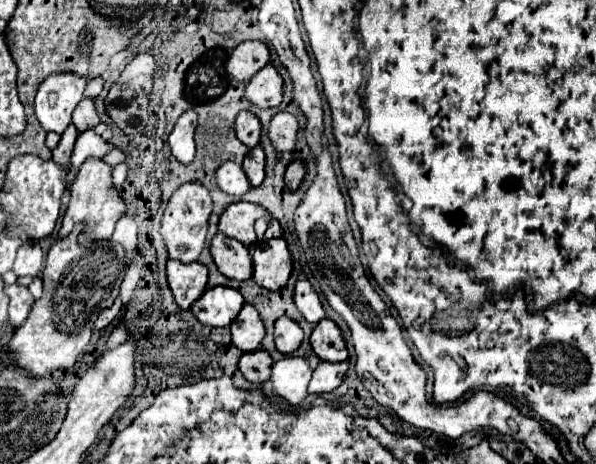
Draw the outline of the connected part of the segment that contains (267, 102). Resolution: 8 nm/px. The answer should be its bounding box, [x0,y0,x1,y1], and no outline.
[245,64,283,108]

